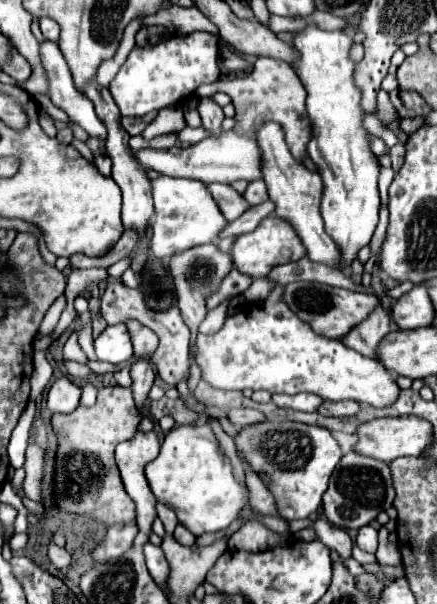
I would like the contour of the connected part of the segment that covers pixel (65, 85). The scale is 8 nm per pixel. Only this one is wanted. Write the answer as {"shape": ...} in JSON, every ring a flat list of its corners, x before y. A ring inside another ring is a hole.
{"shape":[[42,42,40,54,42,54,42,66,48,72,50,98,54,106,64,110,70,116,72,124,82,126,92,138,98,138,102,144,106,144,104,122,96,116,94,104,76,88,58,44]]}

